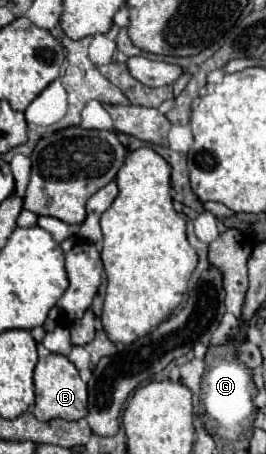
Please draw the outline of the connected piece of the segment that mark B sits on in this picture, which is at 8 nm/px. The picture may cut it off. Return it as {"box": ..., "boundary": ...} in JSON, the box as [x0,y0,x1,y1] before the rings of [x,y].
{"box":[34,353,88,421],"boundary":[[[50,353],[48,357],[40,359],[34,369],[34,387],[36,387],[34,415],[38,421],[50,421],[50,419],[78,421],[78,419],[86,417],[86,413],[88,413],[86,383],[80,379],[78,369],[74,367],[74,363],[68,357]]]}

